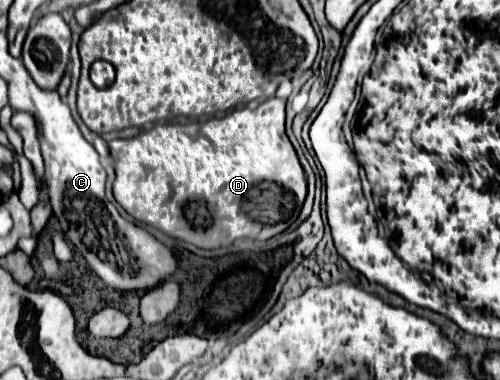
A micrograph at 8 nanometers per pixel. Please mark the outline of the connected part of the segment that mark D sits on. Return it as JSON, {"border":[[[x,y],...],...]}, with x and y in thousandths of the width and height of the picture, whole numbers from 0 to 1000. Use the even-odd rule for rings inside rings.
{"border":[[[550,258],[550,263],[530,263],[510,284],[482,284],[466,289],[462,300],[446,311],[418,311],[410,321],[382,321],[382,326],[310,326],[302,342],[282,347],[266,363],[254,368],[218,368],[218,405],[230,432],[230,479],[226,479],[226,516],[242,537],[242,547],[266,568],[274,584],[286,584],[294,595],[306,595],[322,605],[326,616],[378,637],[394,653],[442,653],[442,647],[462,647],[474,626],[510,626],[510,632],[538,632],[562,611],[570,611],[598,568],[602,542],[614,516],[614,468],[610,447],[594,416],[594,400],[586,379],[578,374],[570,353],[570,263]]]}

